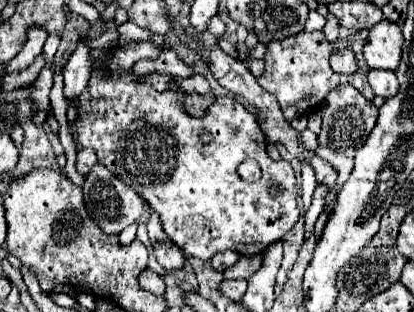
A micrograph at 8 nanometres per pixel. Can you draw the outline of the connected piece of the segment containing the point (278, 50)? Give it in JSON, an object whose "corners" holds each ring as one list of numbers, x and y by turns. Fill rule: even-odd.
{"corners":[[362,29,362,31,358,31,358,33,354,33,354,35,346,37,346,39,338,39,336,43,326,41,322,31,312,31,312,33,302,31,302,33,298,33,298,35,290,37,290,39,268,43,266,45,266,55,264,55,266,67,264,67,264,75,258,77,258,83,266,91,274,93,274,97,278,99,278,103,280,103,280,107,284,111,284,117,288,121,292,121,296,115,306,113,308,109,312,109,312,113,318,111,322,101,326,99,328,91,332,91,334,87,340,87,342,83,352,83,366,99,374,99,374,93,372,93,370,85,368,85,370,67,366,65,366,59,362,55,362,47,364,47,366,39,368,39,368,29],[336,47,350,47,356,53,356,59,360,63,358,73,354,73,354,75,338,75,338,73,332,71,328,59,330,59,330,55,332,55,332,51]]}

